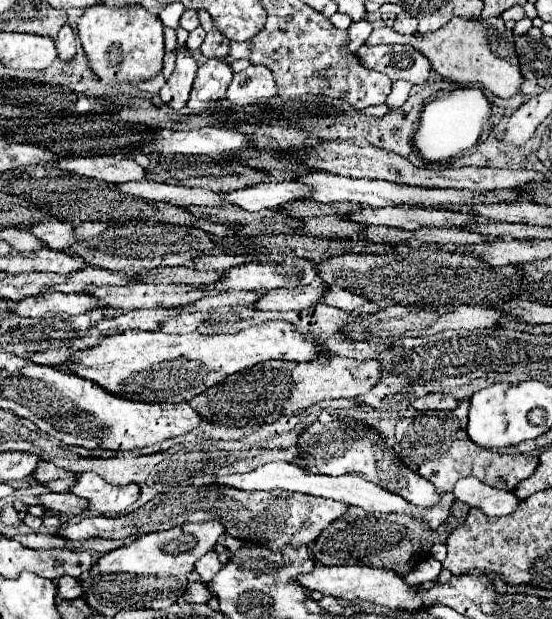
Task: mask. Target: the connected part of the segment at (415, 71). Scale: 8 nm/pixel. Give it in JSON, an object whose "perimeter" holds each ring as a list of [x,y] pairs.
{"perimeter":[[[408,44],[390,46],[360,46],[356,52],[362,66],[386,74],[390,80],[408,80],[410,84],[424,84],[430,74],[430,60]]]}

